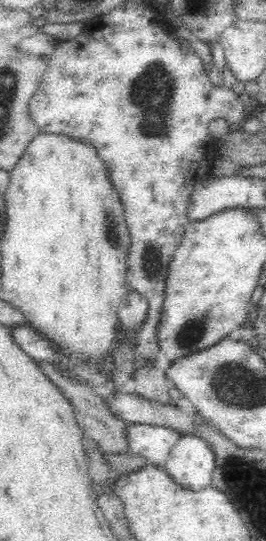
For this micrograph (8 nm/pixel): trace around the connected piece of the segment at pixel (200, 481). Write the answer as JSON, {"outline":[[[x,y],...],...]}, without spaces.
{"outline":[[[185,433],[173,445],[164,468],[177,484],[193,491],[200,490],[212,485],[217,455],[202,436]]]}

